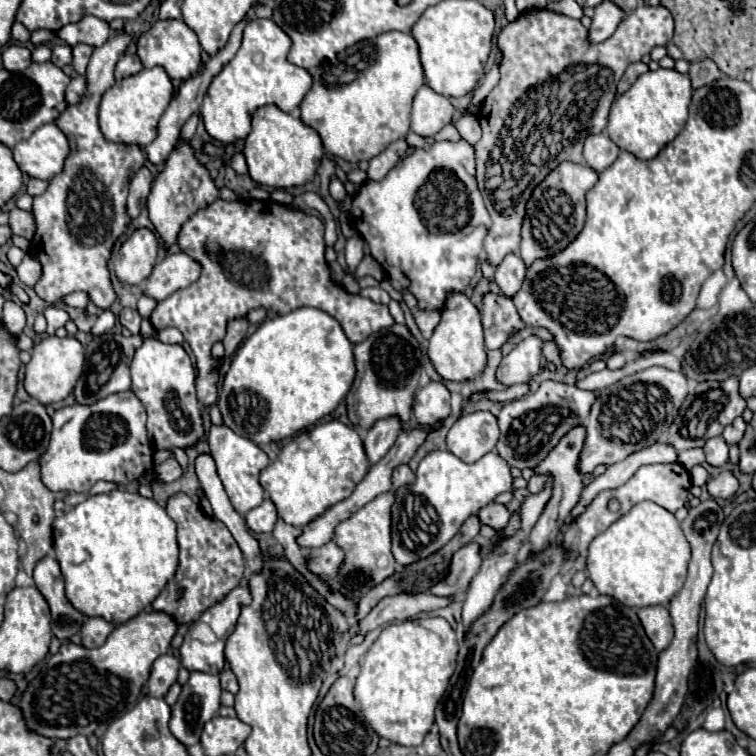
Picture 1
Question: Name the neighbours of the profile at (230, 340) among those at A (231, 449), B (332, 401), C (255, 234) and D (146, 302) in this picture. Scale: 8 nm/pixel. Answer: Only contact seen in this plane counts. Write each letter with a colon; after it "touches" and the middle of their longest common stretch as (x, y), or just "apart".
A: apart
B: touches (243, 339)
C: touches (227, 323)
D: apart

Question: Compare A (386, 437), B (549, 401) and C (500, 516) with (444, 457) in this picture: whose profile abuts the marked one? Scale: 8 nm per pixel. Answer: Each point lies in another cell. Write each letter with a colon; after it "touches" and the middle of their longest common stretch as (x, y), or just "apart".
A: apart
B: touches (502, 458)
C: touches (484, 506)

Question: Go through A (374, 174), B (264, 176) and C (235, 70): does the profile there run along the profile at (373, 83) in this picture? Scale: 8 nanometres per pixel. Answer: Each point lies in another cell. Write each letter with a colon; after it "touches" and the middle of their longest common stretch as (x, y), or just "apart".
A: touches (385, 148)
B: touches (314, 129)
C: touches (308, 90)

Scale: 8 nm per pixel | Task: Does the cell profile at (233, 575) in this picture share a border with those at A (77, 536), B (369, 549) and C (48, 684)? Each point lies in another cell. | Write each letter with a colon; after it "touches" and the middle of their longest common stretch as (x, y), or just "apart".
A: touches (178, 553)
B: apart
C: touches (169, 616)

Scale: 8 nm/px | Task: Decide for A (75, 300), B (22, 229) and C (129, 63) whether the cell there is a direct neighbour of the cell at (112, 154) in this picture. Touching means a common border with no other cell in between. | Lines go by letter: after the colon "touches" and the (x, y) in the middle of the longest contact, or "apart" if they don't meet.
A: touches (74, 292)
B: touches (34, 225)
C: touches (115, 66)

